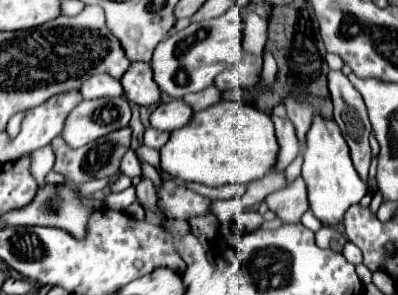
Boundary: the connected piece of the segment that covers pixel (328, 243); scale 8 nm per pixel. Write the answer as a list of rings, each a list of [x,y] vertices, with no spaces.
[[[322,226],[318,232],[316,232],[316,244],[320,248],[330,248],[334,252],[342,252],[344,244],[346,244],[346,236],[342,232],[338,232],[336,228],[332,226]]]

